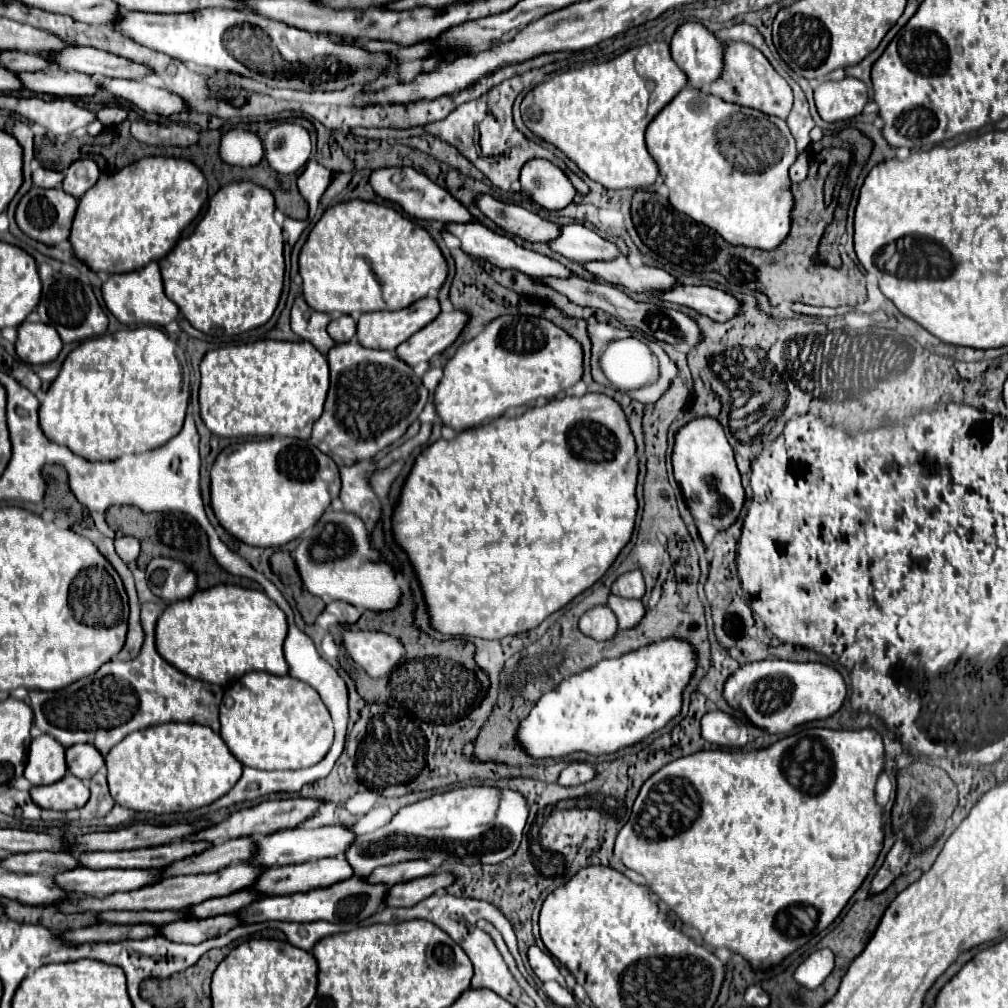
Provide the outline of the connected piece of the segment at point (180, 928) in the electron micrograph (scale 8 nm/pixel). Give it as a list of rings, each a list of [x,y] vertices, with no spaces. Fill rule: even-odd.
[[[216,915],[208,919],[184,919],[158,927],[158,935],[176,943],[202,943],[210,937],[228,933],[240,921],[236,915]]]

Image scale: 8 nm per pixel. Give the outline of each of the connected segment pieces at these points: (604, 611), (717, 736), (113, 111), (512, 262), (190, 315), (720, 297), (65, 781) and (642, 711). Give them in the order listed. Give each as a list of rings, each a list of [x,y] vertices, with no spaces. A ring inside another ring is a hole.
[[[596,605],[580,617],[580,631],[598,641],[612,639],[616,635],[616,629],[618,621],[608,605]]]
[[[710,711],[702,717],[702,737],[726,747],[742,747],[748,741],[746,727],[736,723],[734,717],[724,711]]]
[[[104,106],[98,113],[97,119],[106,127],[120,124],[127,118],[128,112],[118,106]]]
[[[470,221],[470,223],[444,223],[442,225],[442,231],[444,233],[450,233],[450,235],[456,235],[460,239],[460,249],[464,253],[468,253],[470,257],[486,259],[488,263],[492,263],[492,265],[496,265],[500,269],[518,269],[518,271],[526,273],[532,279],[540,279],[540,277],[546,277],[546,275],[552,275],[552,277],[570,277],[572,275],[558,261],[548,259],[548,257],[544,257],[540,253],[534,253],[534,251],[528,251],[528,249],[516,245],[510,237],[504,237],[504,235],[498,235],[498,233],[490,231],[480,221]]]
[[[228,183],[220,187],[210,199],[208,207],[198,221],[192,235],[182,237],[176,247],[158,261],[164,291],[166,295],[178,305],[182,315],[188,319],[188,323],[202,333],[210,331],[224,331],[228,335],[244,333],[248,329],[256,329],[264,325],[282,293],[282,279],[284,279],[284,237],[282,229],[274,221],[274,197],[268,189],[250,183]]]
[[[676,285],[674,289],[668,289],[666,293],[654,293],[660,301],[668,301],[674,305],[690,307],[696,313],[702,313],[714,321],[728,321],[738,313],[740,301],[732,295],[714,289],[714,287],[688,287],[688,285]]]
[[[68,773],[58,783],[30,787],[30,797],[42,809],[70,811],[82,807],[88,801],[90,791],[84,781]]]
[[[676,637],[658,639],[618,659],[602,659],[598,665],[566,677],[558,687],[544,693],[530,715],[518,725],[516,741],[534,759],[558,759],[578,751],[588,755],[612,755],[618,749],[632,747],[654,731],[660,731],[682,711],[682,693],[696,671],[696,661],[696,649],[688,641]]]

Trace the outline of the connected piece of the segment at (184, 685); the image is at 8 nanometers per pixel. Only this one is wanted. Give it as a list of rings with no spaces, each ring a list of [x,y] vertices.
[[[142,603],[140,621],[144,629],[144,645],[136,659],[112,659],[94,675],[84,677],[62,691],[30,691],[34,725],[42,733],[52,735],[64,747],[74,743],[90,743],[102,755],[106,755],[128,733],[158,723],[202,723],[218,733],[218,707],[222,701],[222,687],[192,679],[158,655],[154,645],[154,629],[162,611],[164,607],[160,603]]]

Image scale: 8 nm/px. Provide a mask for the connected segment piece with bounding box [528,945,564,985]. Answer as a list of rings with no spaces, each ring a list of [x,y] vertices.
[[[532,945],[532,947],[528,949],[528,959],[530,959],[532,971],[538,975],[540,981],[550,981],[550,979],[554,979],[554,981],[558,981],[560,985],[564,985],[564,977],[562,977],[562,973],[560,973],[558,965],[556,965],[556,963],[552,961],[552,957],[550,957],[548,953],[544,953],[540,947]]]

